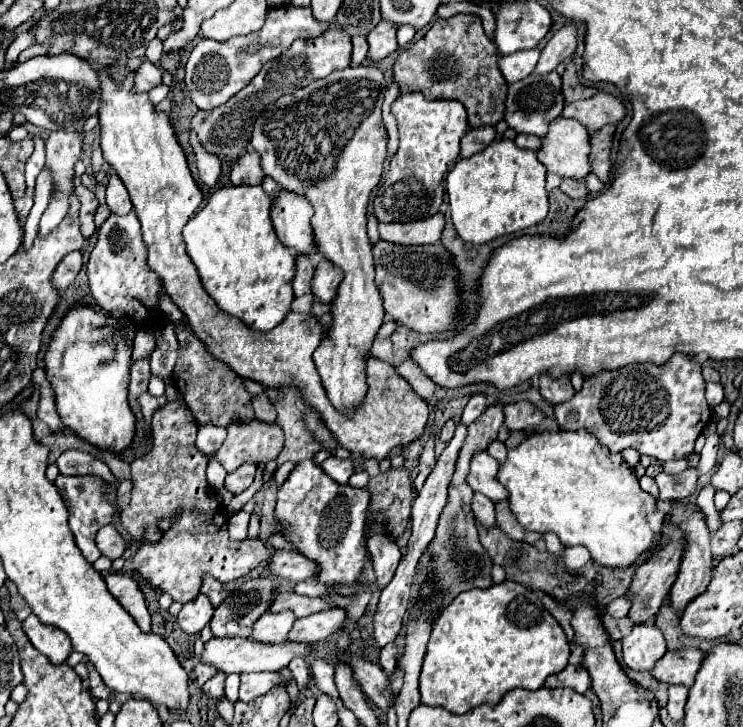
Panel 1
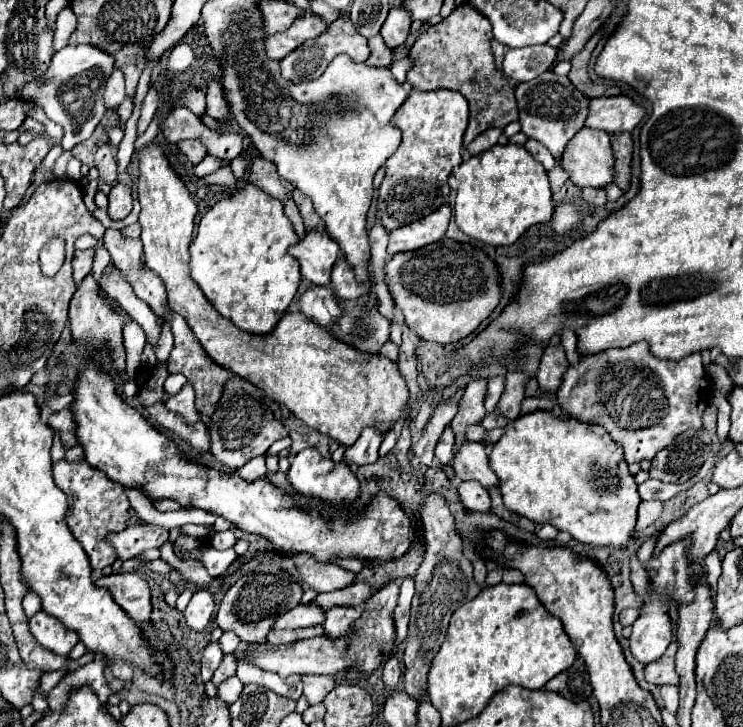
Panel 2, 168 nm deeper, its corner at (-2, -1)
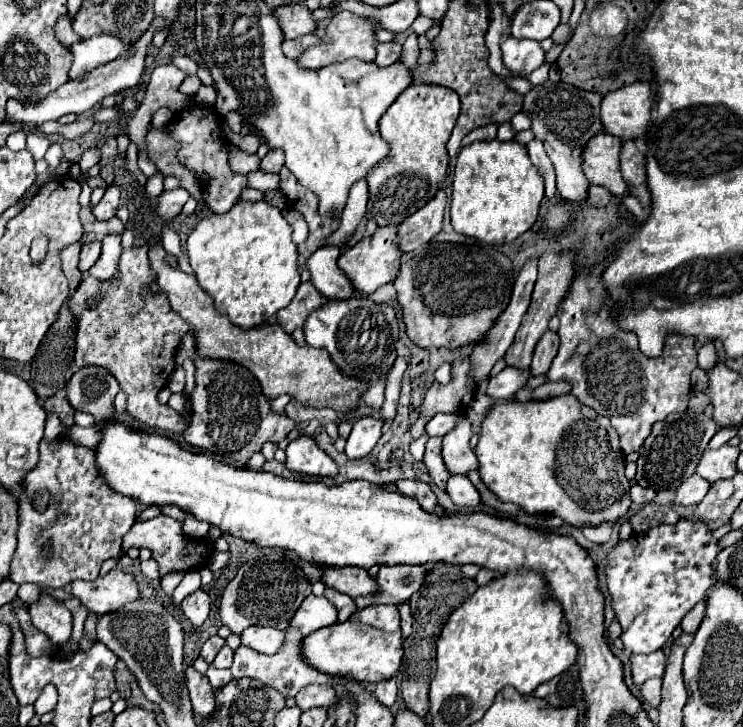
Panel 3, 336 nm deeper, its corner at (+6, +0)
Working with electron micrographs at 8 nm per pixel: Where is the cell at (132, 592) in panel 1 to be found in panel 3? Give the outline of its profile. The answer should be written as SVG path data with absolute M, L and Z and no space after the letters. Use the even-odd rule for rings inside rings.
M115 568L93 582L73 580L71 594L91 612L103 616L107 612L117 612L129 602L135 602L139 598L139 586L131 574Z

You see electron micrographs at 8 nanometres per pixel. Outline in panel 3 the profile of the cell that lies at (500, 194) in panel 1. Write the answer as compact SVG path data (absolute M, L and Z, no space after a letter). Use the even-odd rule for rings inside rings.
M473 142L463 146L453 176L451 224L455 232L487 244L507 244L527 232L539 214L543 180L519 142Z

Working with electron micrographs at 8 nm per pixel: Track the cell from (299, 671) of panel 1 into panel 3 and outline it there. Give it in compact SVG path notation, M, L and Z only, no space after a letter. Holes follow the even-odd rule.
M309 684L309 686L303 686L295 700L297 700L297 706L301 710L309 710L309 708L315 708L315 706L325 706L327 704L333 704L337 696L337 690L333 688L333 684Z

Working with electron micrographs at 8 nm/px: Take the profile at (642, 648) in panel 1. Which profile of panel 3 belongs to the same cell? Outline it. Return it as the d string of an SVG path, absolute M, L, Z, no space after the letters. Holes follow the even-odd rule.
M679 520L671 526L657 526L649 532L633 534L631 540L619 542L607 556L607 580L609 580L609 594L613 598L613 610L623 628L621 640L629 654L651 654L659 650L669 638L681 618L707 596L707 590L713 584L713 564L717 556L717 540L701 522Z

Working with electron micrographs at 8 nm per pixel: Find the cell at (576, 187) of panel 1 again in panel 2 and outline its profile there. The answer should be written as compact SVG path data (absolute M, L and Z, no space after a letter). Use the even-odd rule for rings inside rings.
M587 187L583 189L583 199L591 205L605 205L607 203L607 195L605 195L605 189L593 189L593 187Z

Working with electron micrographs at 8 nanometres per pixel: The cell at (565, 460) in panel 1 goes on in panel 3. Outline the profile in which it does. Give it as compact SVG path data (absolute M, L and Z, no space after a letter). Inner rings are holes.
M569 394L545 402L495 402L481 424L475 452L469 446L471 436L471 422L465 416L459 418L453 432L443 436L443 460L447 470L451 474L469 474L479 468L481 480L501 502L513 502L527 514L557 516L571 526L599 526L603 522L615 524L631 506L629 480L625 478L625 454L619 448L617 432L611 428L609 418L597 416L593 408L583 406Z

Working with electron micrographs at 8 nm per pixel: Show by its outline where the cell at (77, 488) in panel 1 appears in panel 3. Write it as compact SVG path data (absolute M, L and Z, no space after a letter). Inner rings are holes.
M57 438L53 442L43 440L39 454L37 470L31 470L23 480L25 496L19 502L19 544L11 560L9 578L17 584L41 582L51 588L61 588L77 578L95 580L103 560L119 558L121 540L137 520L137 504L133 498L111 490L99 478L91 448ZM41 490L51 492L45 512L37 512L31 504L31 496ZM45 542L51 542L49 556L41 554Z

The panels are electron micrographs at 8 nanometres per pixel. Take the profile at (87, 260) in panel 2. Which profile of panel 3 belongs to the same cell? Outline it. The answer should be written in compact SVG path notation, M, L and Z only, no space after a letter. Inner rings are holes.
M91 242L91 244L83 244L81 246L81 258L79 258L79 270L87 272L99 258L101 254L101 244Z

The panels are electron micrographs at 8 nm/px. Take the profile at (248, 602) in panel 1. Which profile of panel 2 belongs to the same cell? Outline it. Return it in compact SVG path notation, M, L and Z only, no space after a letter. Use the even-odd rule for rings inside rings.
M269 551L267 557L263 559L255 557L255 561L243 567L243 575L225 593L215 621L223 631L237 633L241 641L263 643L277 615L297 607L301 603L301 595L303 595L303 581L293 559L289 559L285 553Z

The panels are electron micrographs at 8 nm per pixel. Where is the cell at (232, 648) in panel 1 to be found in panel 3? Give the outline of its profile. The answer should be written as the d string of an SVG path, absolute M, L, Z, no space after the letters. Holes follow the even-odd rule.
M367 606L357 610L347 622L331 624L305 636L301 640L301 656L311 668L323 674L377 684L397 674L403 658L401 640L397 606Z

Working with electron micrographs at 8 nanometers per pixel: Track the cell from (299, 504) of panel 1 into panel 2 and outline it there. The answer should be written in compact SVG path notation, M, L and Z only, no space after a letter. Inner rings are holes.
M307 447L305 451L299 451L293 461L291 461L291 467L289 467L289 483L303 495L311 495L311 497L319 497L323 501L329 501L333 505L339 505L339 503L347 503L347 501L353 501L357 499L359 495L359 481L357 477L353 475L353 471L341 461L341 463L335 463L331 459L325 459L317 449L313 447Z

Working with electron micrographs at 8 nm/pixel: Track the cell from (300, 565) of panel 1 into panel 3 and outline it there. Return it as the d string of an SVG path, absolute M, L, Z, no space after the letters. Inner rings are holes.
M325 566L323 574L321 574L321 582L327 588L337 588L339 592L357 598L357 596L365 596L377 590L375 580L367 574L367 570L357 568L357 566Z

